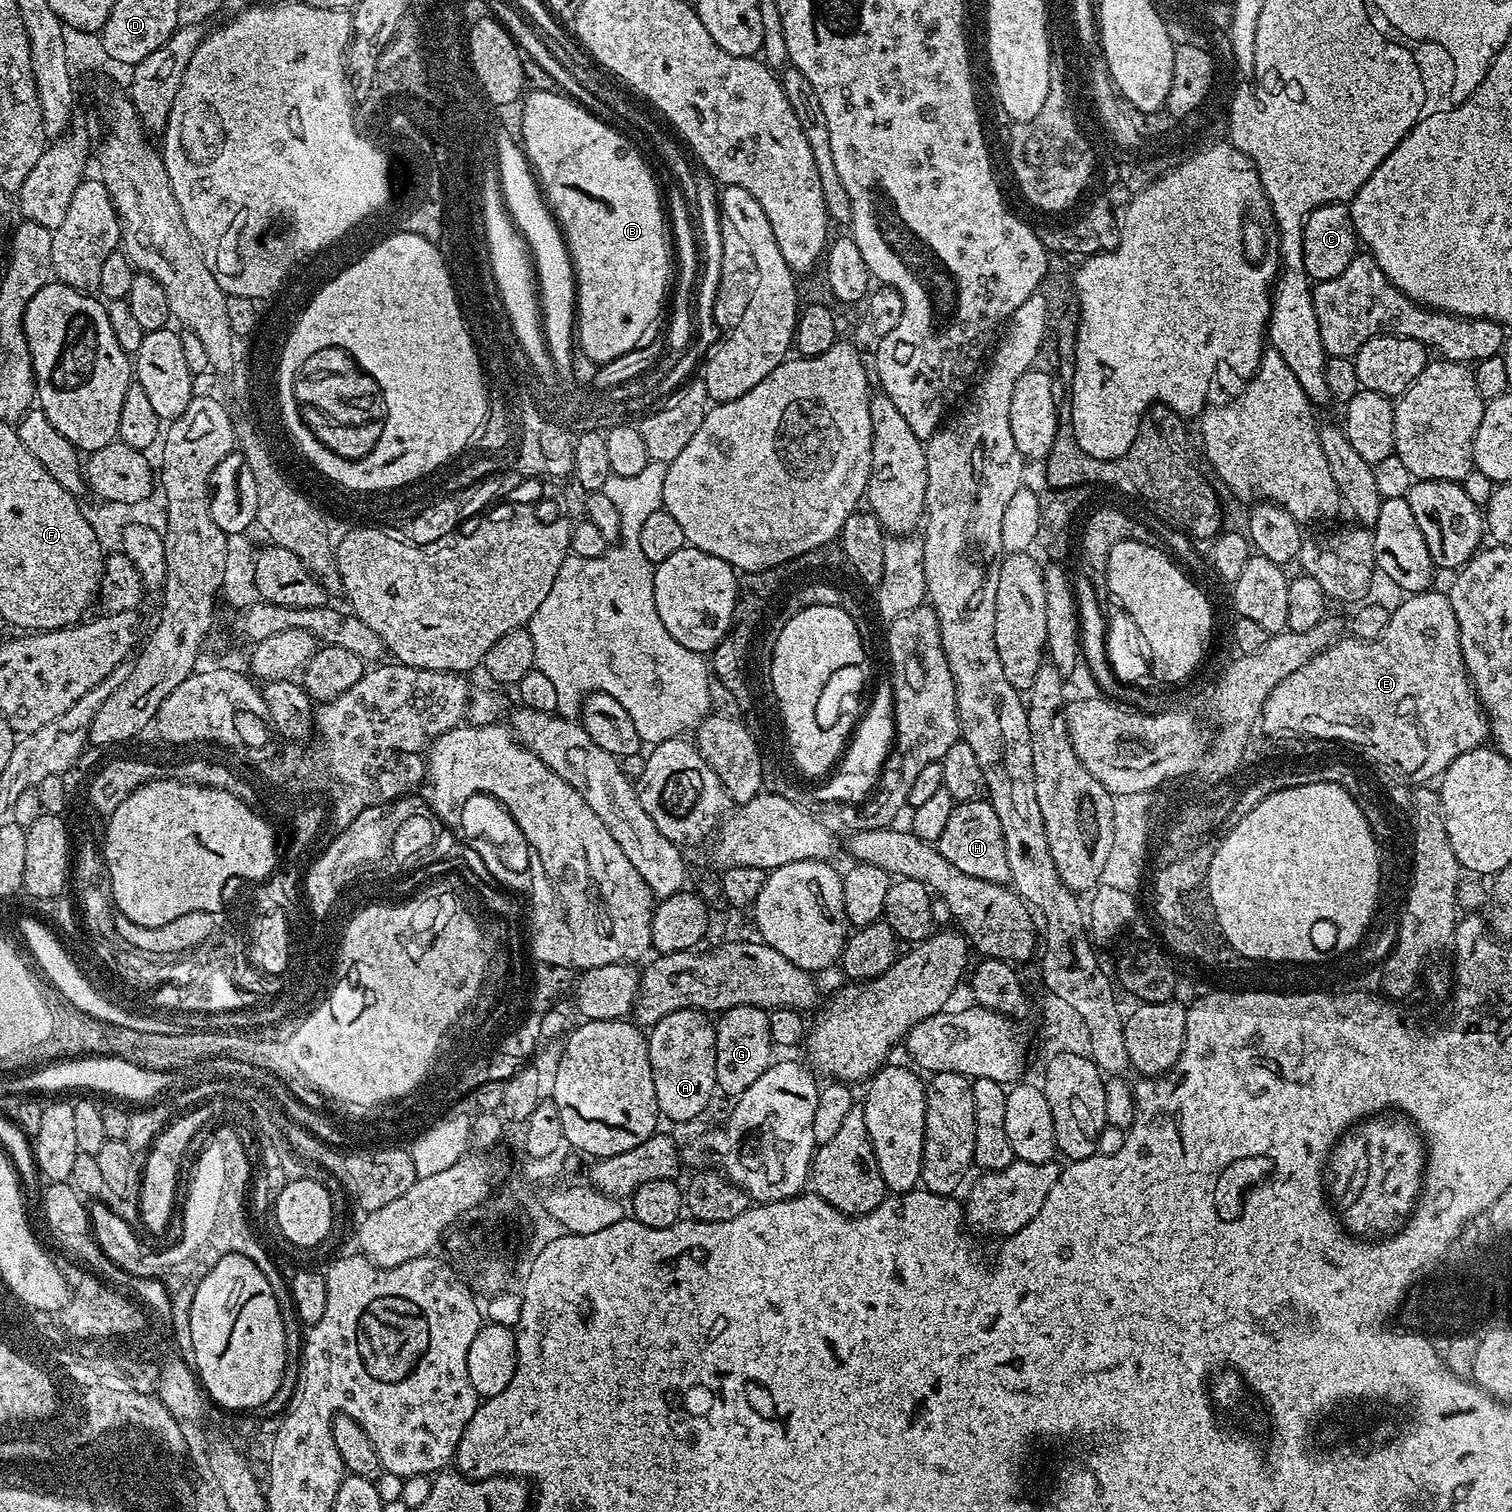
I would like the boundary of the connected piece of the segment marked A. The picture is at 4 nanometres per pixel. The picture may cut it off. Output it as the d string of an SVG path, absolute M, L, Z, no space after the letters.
M687 1008L666 1014L651 1025L646 1039L660 1116L680 1124L698 1119L717 1091L716 1029L709 1013Z

